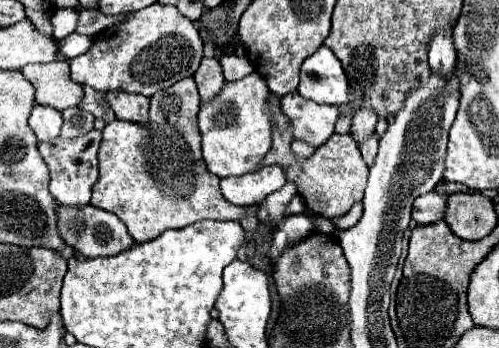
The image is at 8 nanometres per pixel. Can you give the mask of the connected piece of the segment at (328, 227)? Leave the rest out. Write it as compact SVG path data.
M306 211L312 219L314 219L314 225L316 225L316 229L318 231L322 231L322 233L326 233L326 235L334 235L334 231L336 231L336 225L330 221L330 219L324 219L324 217L316 217L316 215L312 215L310 211Z

